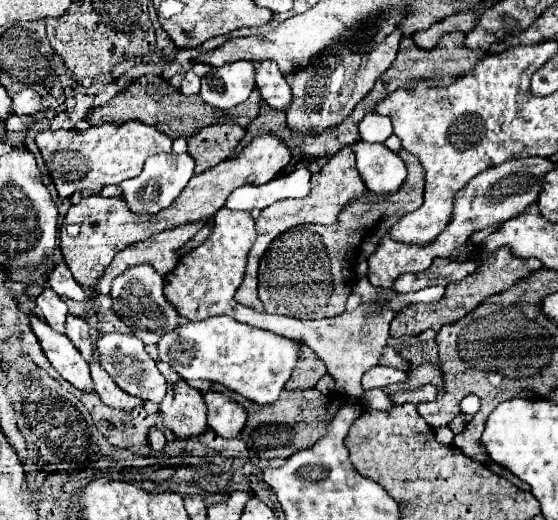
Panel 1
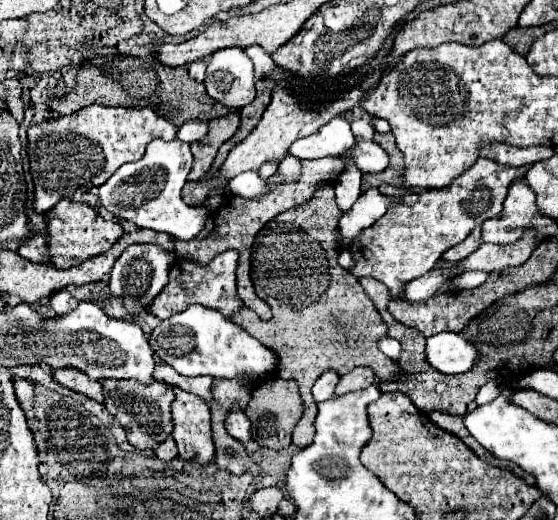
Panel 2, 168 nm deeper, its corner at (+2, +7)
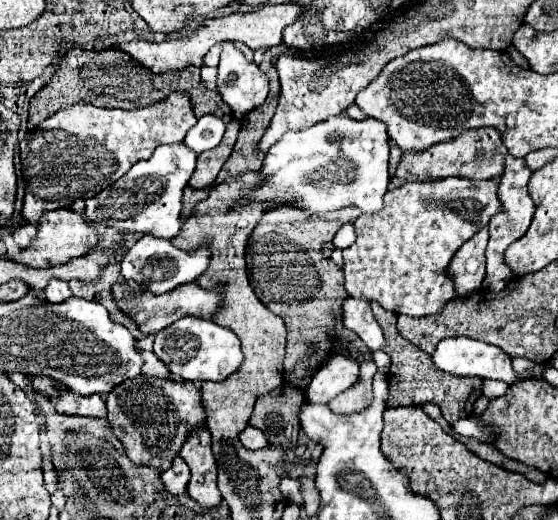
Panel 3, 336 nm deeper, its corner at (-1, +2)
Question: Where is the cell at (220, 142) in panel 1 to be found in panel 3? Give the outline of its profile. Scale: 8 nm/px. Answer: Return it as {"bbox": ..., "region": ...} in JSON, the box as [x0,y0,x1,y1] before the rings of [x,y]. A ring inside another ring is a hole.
{"bbox":[189,118,241,190],"region":[[[233,118],[229,124],[227,124],[227,132],[221,140],[219,146],[215,146],[213,150],[207,150],[207,152],[201,152],[199,154],[199,160],[197,160],[197,168],[189,180],[189,186],[195,188],[195,190],[201,190],[201,188],[207,188],[215,182],[221,166],[225,164],[225,160],[231,156],[233,152],[233,146],[235,146],[235,140],[237,140],[237,134],[239,134],[239,128],[241,124]]]}

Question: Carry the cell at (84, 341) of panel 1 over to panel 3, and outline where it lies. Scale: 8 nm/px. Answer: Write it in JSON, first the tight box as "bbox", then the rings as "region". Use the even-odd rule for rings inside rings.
{"bbox":[45,278,71,304],"region":[[[53,278],[53,280],[47,284],[47,288],[45,288],[45,298],[47,298],[51,304],[59,304],[59,302],[67,300],[69,296],[71,296],[71,292],[69,292],[67,282],[57,280],[57,278]]]}

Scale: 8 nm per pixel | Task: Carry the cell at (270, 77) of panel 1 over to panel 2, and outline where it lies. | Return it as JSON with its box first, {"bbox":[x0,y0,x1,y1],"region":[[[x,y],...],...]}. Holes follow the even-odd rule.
{"bbox":[246,45,276,79],"region":[[[252,45],[252,47],[246,49],[246,53],[254,63],[254,71],[256,71],[258,79],[268,79],[276,71],[276,63],[272,61],[270,55],[266,55],[266,51],[262,47]]]}

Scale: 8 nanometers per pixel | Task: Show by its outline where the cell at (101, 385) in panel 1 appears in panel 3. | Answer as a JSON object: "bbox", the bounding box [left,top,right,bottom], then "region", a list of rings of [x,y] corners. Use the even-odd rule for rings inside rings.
{"bbox":[107,376,205,472],"region":[[[141,376],[135,380],[125,380],[107,394],[109,424],[113,434],[125,446],[127,458],[137,466],[149,466],[165,472],[179,456],[181,444],[197,428],[205,428],[205,410],[201,390],[193,382],[175,382],[169,378]]]}

